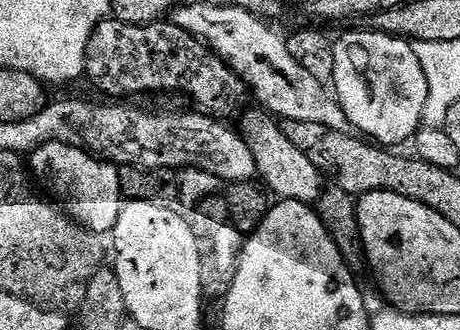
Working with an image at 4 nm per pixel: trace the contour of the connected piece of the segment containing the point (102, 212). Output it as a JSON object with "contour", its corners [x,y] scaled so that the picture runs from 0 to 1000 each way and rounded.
{"contour":[[[109,427],[74,455],[63,485],[63,524],[78,552],[85,545],[89,558],[104,561],[128,597],[154,597],[154,612],[141,621],[141,642],[157,670],[217,712],[248,688],[263,618],[263,576],[257,545],[246,542],[246,524],[239,524],[243,515],[213,473],[170,439]]]}

